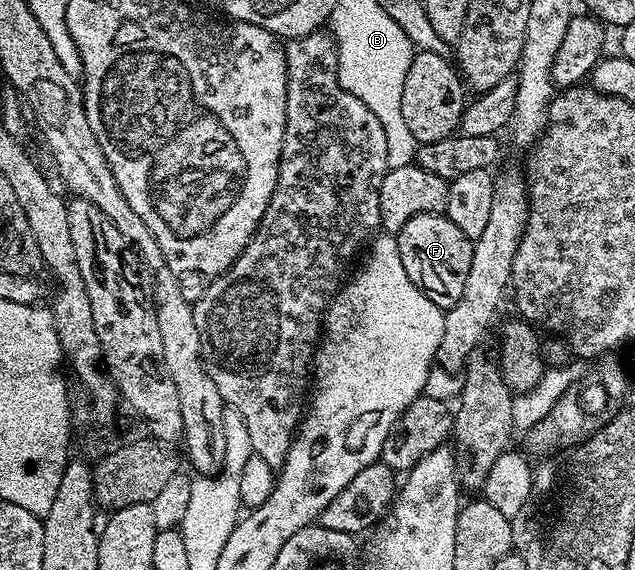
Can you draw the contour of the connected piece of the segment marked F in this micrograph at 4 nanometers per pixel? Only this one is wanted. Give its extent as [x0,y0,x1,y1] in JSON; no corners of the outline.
[396,212,474,308]

